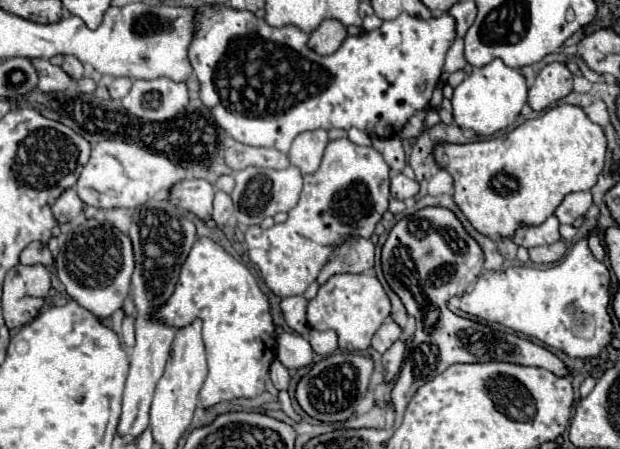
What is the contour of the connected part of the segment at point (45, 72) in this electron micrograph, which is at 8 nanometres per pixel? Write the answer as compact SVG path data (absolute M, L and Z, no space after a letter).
M37 58L37 60L31 60L31 62L33 62L33 66L39 74L39 82L37 82L39 92L49 94L49 92L55 92L55 90L67 90L71 86L71 78L59 66L53 66L45 58Z

